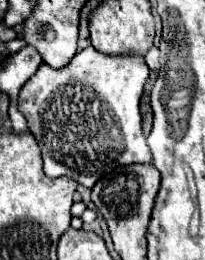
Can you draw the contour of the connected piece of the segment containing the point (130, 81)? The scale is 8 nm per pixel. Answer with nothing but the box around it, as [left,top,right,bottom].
[18,45,152,189]

